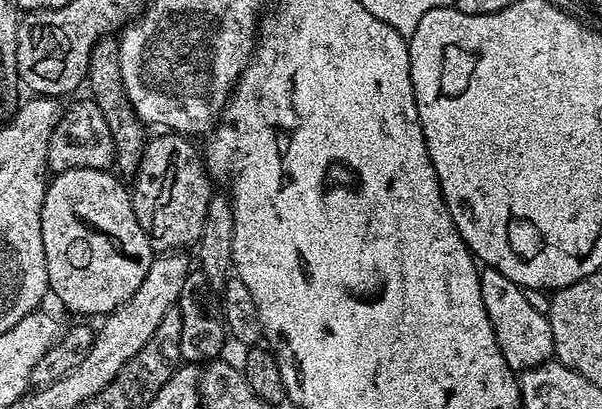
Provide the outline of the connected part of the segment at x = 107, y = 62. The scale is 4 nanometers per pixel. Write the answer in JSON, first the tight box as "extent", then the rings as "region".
{"extent":[85,37,145,177],"region":[[[104,37],[96,41],[95,48],[91,50],[89,57],[85,83],[86,86],[91,86],[91,91],[95,94],[92,95],[93,102],[101,109],[101,113],[105,117],[105,125],[109,125],[109,133],[113,137],[115,146],[114,170],[123,177],[134,176],[136,169],[141,165],[145,127],[136,117],[129,97],[125,93],[125,85],[121,81],[118,38]]]}

